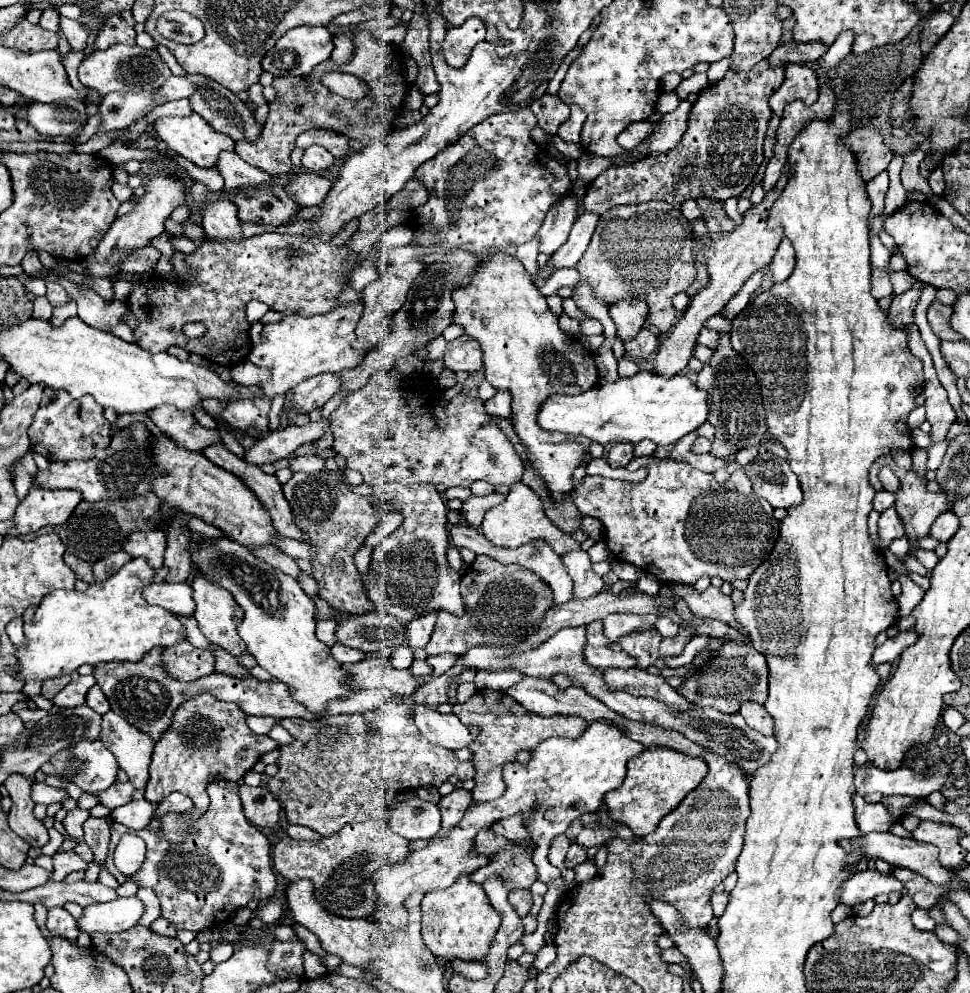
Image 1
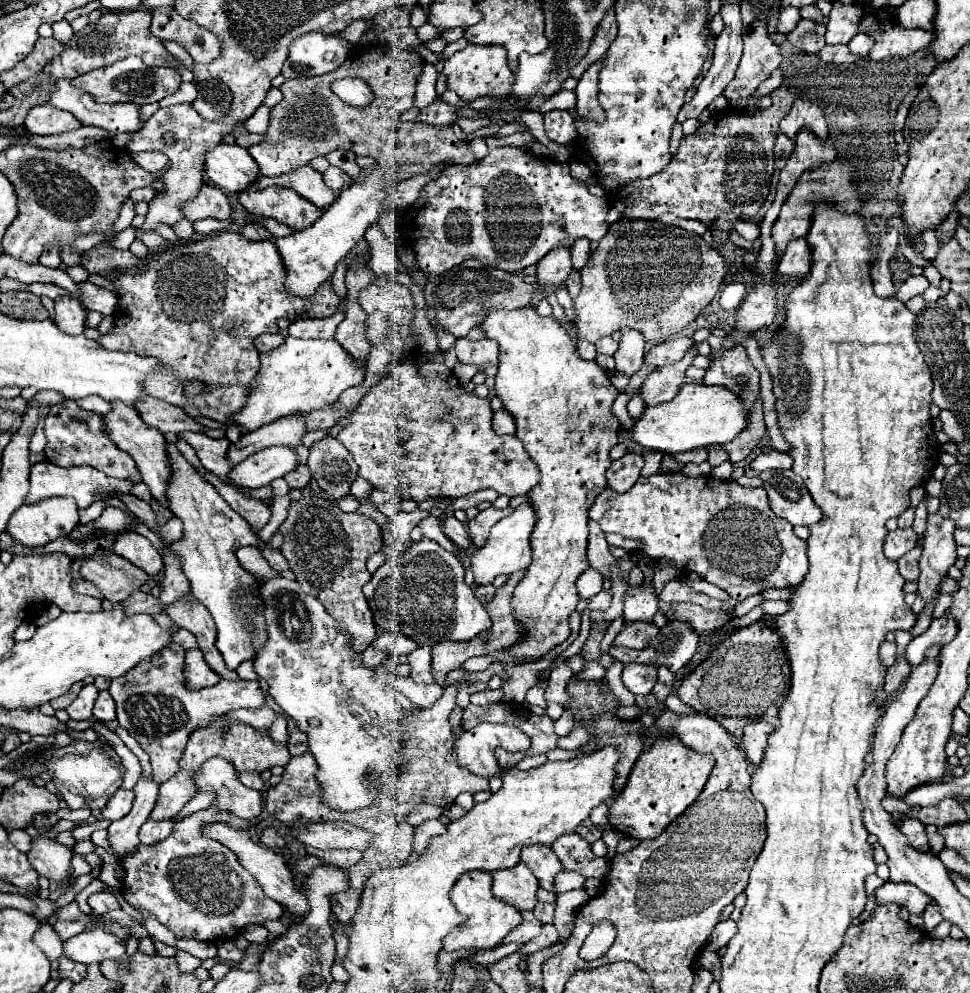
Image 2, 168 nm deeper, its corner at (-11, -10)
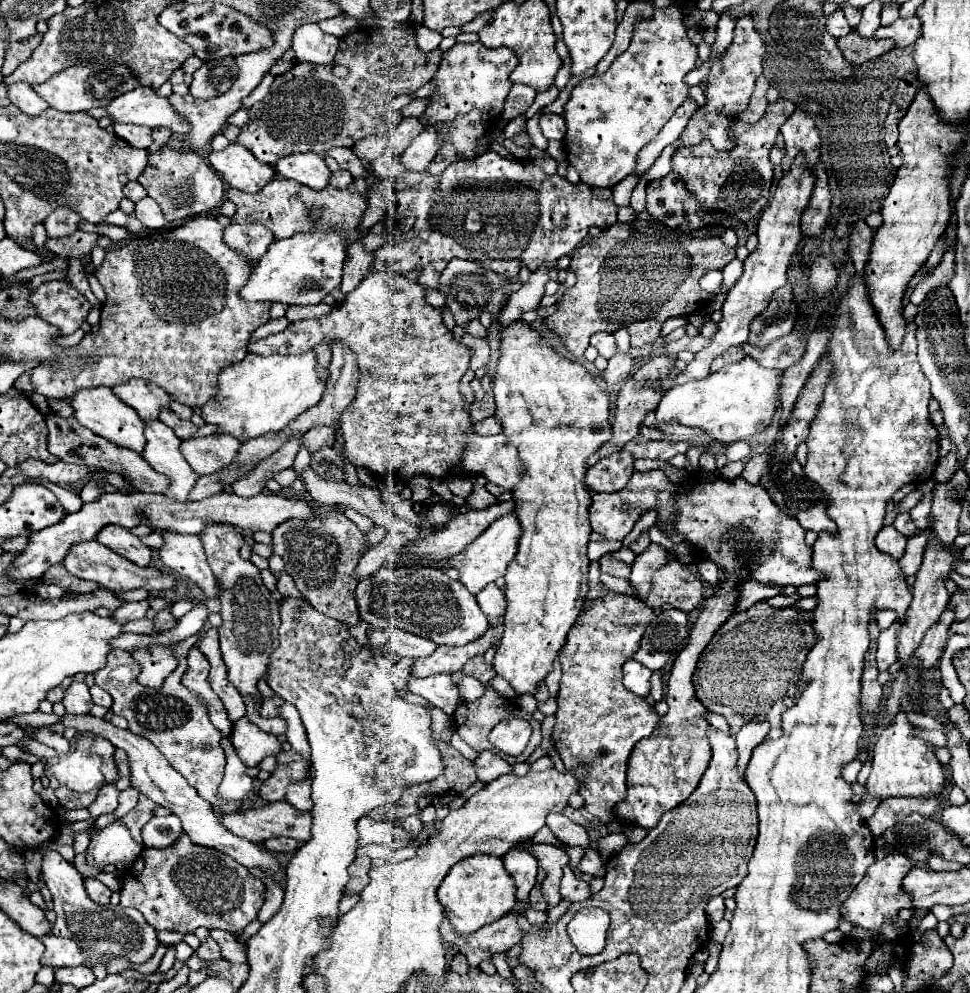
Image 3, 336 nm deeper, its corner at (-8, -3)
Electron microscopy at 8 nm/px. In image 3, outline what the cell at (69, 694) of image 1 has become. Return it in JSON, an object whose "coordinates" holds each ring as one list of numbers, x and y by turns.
{"coordinates":[[72,682,70,688,66,690,62,704,68,714,88,714,90,708,94,706,90,690,84,682]]}

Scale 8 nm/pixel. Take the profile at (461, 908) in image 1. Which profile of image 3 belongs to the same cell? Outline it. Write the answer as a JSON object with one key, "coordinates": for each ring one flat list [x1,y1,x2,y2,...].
{"coordinates":[[470,856,450,868,438,888,438,900,448,910,448,918,454,930,462,936,468,936,476,932,476,928,506,916,516,904,514,892,514,880,508,876,502,858,496,860,496,856]]}

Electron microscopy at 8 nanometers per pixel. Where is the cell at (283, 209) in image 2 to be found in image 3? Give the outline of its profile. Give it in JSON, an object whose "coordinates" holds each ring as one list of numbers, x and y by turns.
{"coordinates":[[278,178,266,184,264,190,258,194,246,194,236,188,228,188,226,198,236,206,236,214,232,216,236,224,248,224,248,222,264,224,268,230,272,230,276,240,292,238,296,232,314,232,316,226,320,232,340,228,340,232,344,232,346,246,354,244,360,238,360,218,368,206,366,198,358,192,336,190,332,186,326,186,322,190,312,190,294,180,278,180]]}

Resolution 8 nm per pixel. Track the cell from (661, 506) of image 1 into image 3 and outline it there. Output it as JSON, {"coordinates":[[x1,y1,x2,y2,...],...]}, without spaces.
{"coordinates":[[662,470,634,472,624,490,592,494,590,524,592,530,604,538,622,540,648,510,658,510,658,516,664,520,662,528,668,536,672,536,668,518,676,516,676,534,684,534,700,554,710,556,722,570,738,570,738,556,746,556,752,576,758,582,802,586,824,580,824,574,812,568,812,548,804,544,806,530,800,528,798,520,784,514,762,486,752,486,744,480,714,480,704,484,698,476,678,486,672,484]]}

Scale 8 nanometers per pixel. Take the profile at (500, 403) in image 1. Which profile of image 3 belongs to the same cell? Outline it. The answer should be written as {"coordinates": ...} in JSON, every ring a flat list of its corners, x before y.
{"coordinates":[[490,416,490,418,482,420,482,422,476,422,474,428,476,428,476,432,480,432,484,436,486,434,500,434,502,432,502,426,500,426,500,422,494,416]]}

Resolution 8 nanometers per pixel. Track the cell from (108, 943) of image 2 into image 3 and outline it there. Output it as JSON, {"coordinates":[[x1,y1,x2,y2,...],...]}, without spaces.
{"coordinates":[[48,934,42,938,42,942,46,944,46,950,42,954,42,966,68,968,68,966,80,966,84,960,78,944,70,938,58,938]]}

